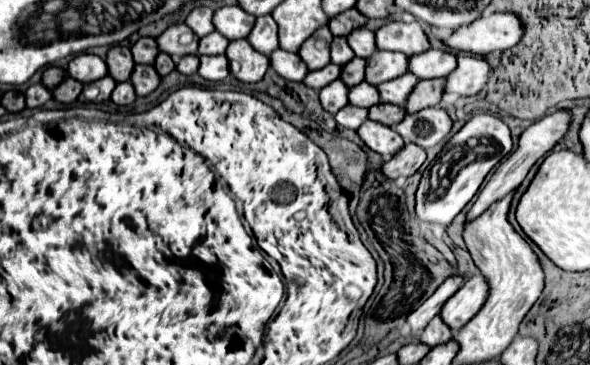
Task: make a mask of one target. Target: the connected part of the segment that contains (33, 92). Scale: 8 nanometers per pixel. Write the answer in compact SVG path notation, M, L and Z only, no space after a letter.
M34 84L26 90L26 106L28 108L40 108L50 98L52 98L52 92L44 84Z

